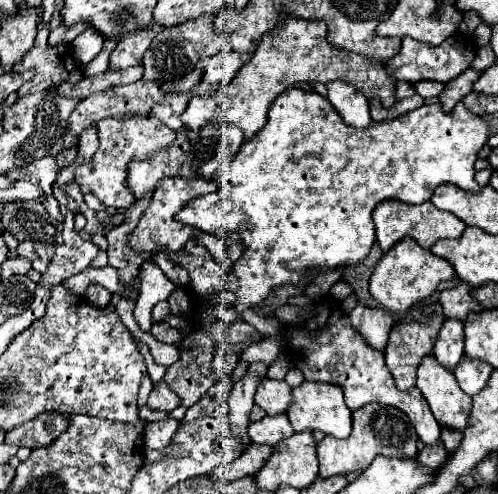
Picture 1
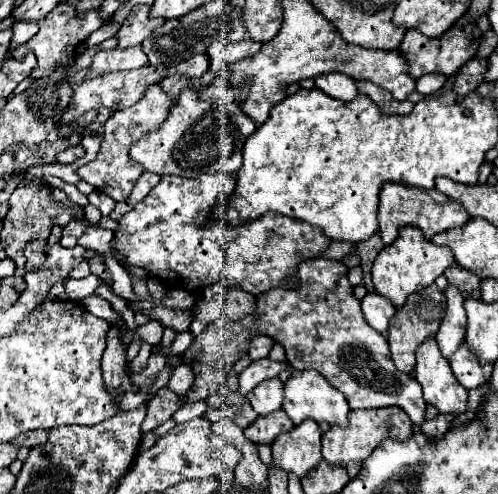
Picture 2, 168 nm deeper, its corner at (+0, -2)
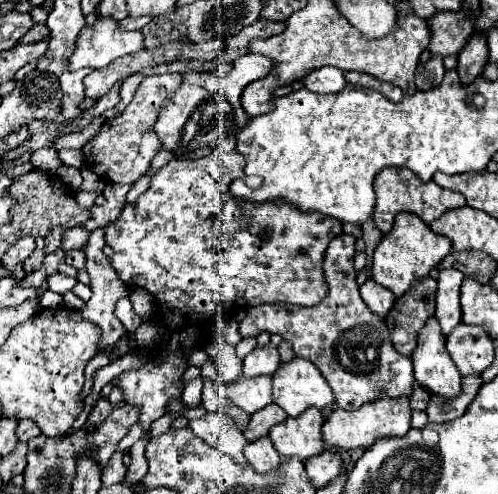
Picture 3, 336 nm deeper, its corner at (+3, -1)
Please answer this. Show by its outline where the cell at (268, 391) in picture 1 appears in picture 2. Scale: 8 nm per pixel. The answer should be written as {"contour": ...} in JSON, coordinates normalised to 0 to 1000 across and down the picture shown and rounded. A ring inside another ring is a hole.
{"contour":[[[550,763],[550,767],[538,767],[522,779],[514,779],[506,800],[498,800],[498,812],[518,840],[538,840],[566,824],[566,804],[570,804],[566,771],[558,763]]]}

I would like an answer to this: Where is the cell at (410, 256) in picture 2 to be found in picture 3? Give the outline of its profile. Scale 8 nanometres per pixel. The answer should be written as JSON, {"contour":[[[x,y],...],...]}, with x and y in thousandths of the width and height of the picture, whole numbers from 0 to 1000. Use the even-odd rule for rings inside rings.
{"contour":[[[805,433],[793,441],[793,453],[781,474],[769,478],[745,538],[745,567],[781,583],[797,603],[813,595],[833,567],[853,563],[898,514],[906,510],[906,490],[894,478],[873,474],[845,441],[833,433]]]}

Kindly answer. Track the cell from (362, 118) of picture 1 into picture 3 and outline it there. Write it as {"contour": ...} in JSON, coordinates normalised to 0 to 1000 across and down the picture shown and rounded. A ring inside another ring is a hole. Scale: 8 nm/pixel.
{"contour":[[[649,134],[641,142],[629,142],[624,150],[612,154],[608,170],[624,186],[645,186],[645,190],[681,186],[681,182],[689,182],[697,174],[689,146],[681,138],[673,138],[673,134]]]}

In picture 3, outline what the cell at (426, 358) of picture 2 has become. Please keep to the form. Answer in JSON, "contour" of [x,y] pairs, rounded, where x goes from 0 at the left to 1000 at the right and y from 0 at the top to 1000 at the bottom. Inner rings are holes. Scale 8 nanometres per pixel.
{"contour":[[[873,644],[845,664],[825,729],[833,741],[833,769],[849,789],[886,806],[918,806],[926,794],[926,757],[918,757],[894,709],[894,680]]]}

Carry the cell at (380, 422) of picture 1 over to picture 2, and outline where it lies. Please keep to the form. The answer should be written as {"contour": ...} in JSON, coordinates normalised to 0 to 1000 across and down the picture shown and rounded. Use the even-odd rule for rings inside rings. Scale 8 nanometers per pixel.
{"contour":[[[763,824],[703,832],[695,864],[663,864],[647,881],[647,925],[663,941],[695,941],[703,933],[731,933],[771,889],[815,893],[827,885],[827,852],[803,824]]]}

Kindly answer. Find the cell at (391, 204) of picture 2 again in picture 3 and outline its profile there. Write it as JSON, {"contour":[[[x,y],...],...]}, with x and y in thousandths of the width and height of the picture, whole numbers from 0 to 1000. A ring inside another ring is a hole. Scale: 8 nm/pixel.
{"contour":[[[773,340],[757,352],[749,385],[757,393],[757,413],[753,413],[753,429],[749,429],[749,445],[757,453],[757,462],[777,474],[789,457],[789,445],[797,433],[805,429],[825,429],[837,433],[853,453],[865,453],[869,445],[878,445],[886,433],[926,421],[934,417],[934,401],[922,389],[910,385],[894,385],[886,377],[878,377],[869,364],[865,368],[845,368],[825,344],[817,340]]]}

